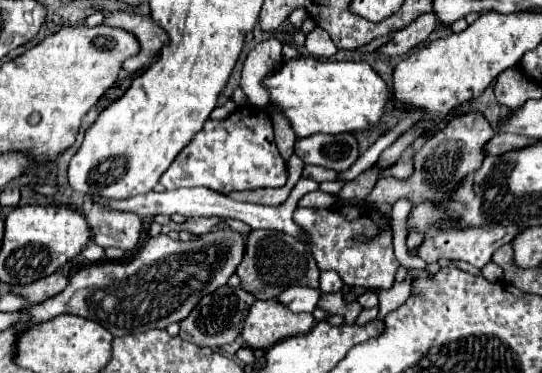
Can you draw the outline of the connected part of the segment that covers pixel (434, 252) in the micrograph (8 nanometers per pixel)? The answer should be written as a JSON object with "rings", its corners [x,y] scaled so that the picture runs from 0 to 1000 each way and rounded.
{"rings":[[[917,603],[917,609],[891,609],[891,614],[854,614],[854,619],[847,619],[847,614],[828,614],[828,619],[814,619],[814,625],[806,625],[803,635],[788,635],[780,651],[777,651],[777,662],[773,662],[773,673],[769,673],[769,684],[780,694],[780,700],[788,700],[788,705],[803,705],[803,700],[810,700],[810,694],[828,694],[828,700],[862,700],[862,705],[869,705],[869,710],[876,710],[876,716],[895,716],[902,700],[906,700],[906,684],[924,662],[924,657],[932,657],[932,651],[943,651],[943,641],[950,635],[958,625],[958,614],[954,609],[924,609],[924,603]]]}

